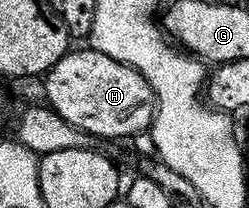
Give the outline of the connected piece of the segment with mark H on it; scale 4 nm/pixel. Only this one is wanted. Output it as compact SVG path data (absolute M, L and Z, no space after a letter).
M93 47L71 48L45 74L45 104L72 127L99 139L126 137L146 133L154 119L154 92L140 71L112 59Z

